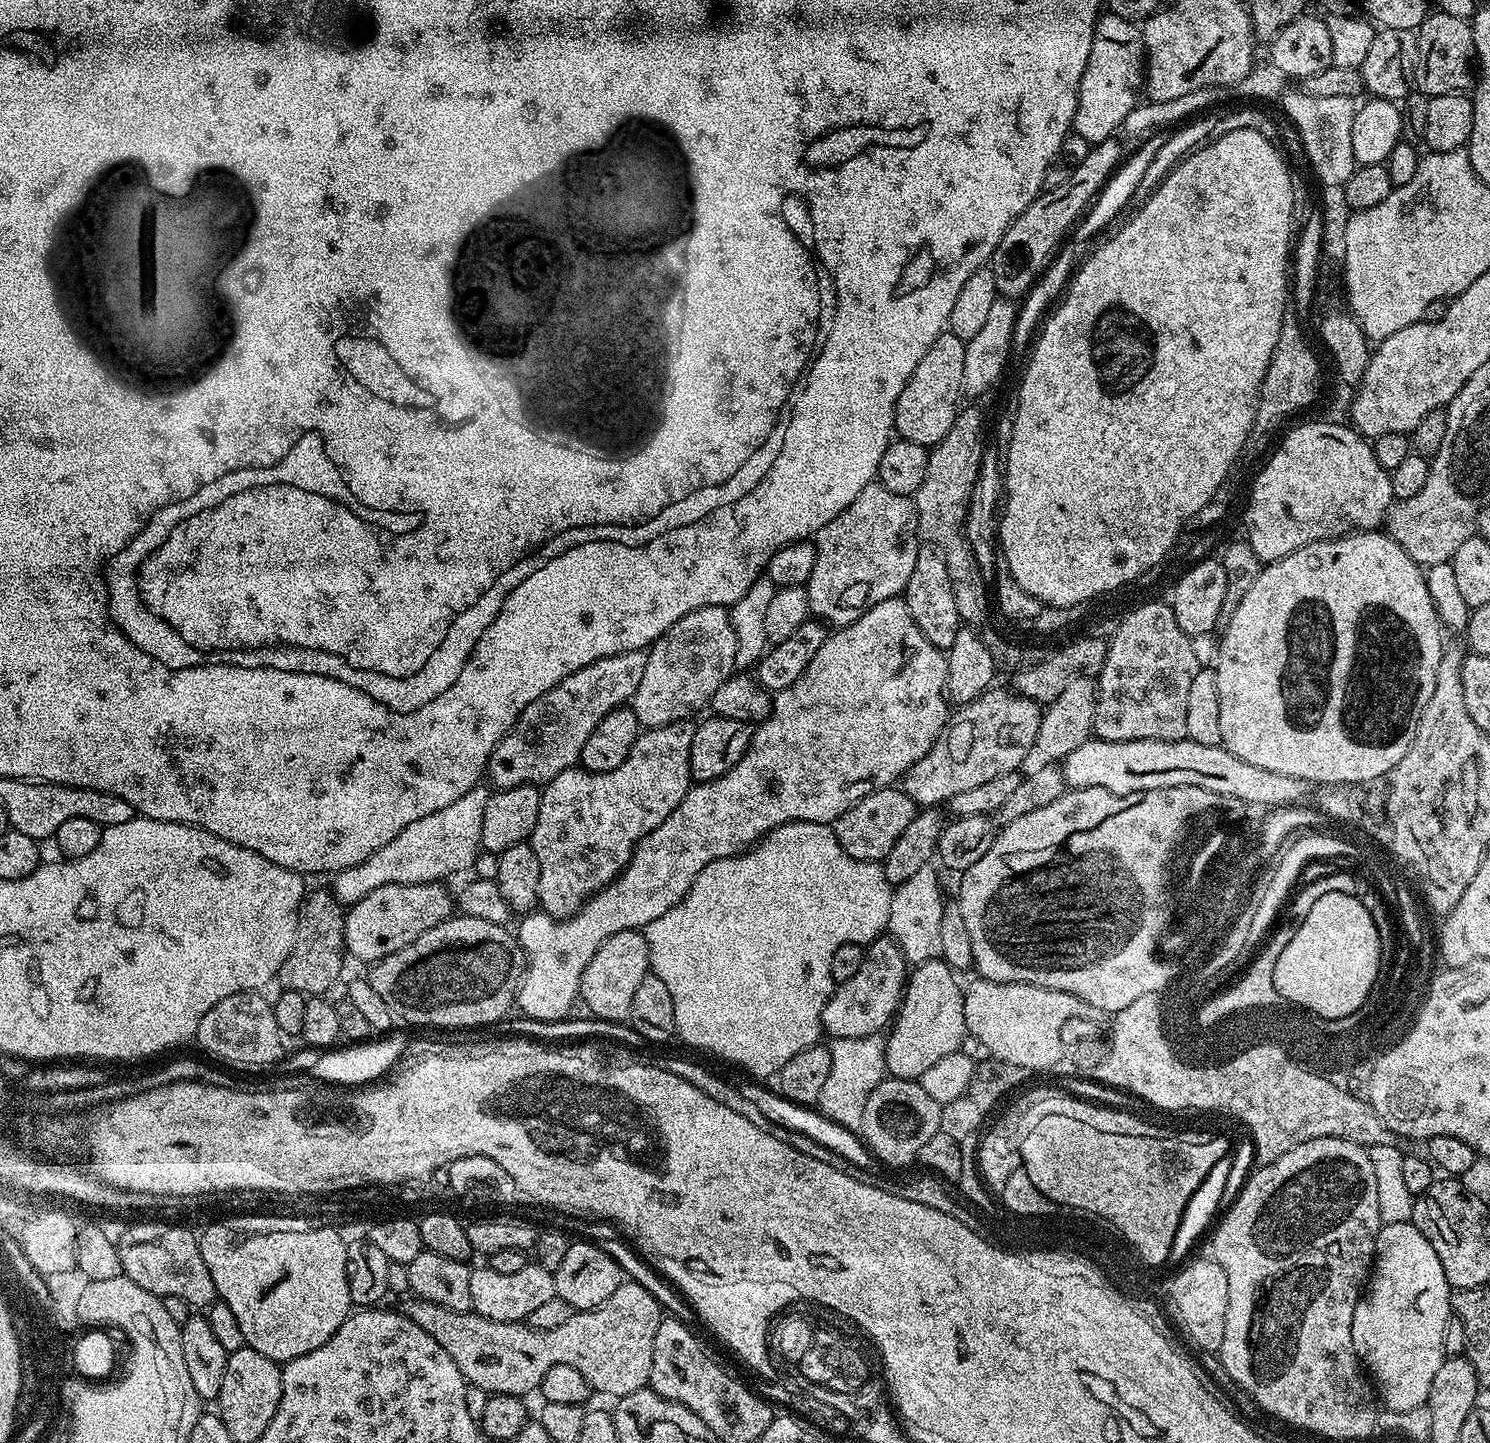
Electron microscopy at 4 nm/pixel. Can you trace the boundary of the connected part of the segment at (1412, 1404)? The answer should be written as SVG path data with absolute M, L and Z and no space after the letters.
M1394 1222L1393 1224L1385 1224L1381 1227L1376 1238L1376 1253L1374 1255L1374 1263L1370 1269L1370 1279L1367 1281L1366 1287L1363 1289L1361 1298L1359 1302L1357 1302L1356 1309L1354 1310L1352 1337L1354 1338L1354 1350L1356 1351L1356 1356L1359 1358L1361 1365L1363 1365L1366 1369L1367 1375L1370 1377L1371 1383L1374 1385L1375 1391L1378 1393L1382 1404L1382 1399L1384 1399L1384 1404L1386 1406L1385 1409L1387 1409L1388 1412L1413 1412L1415 1408L1422 1408L1427 1405L1428 1395L1430 1394L1430 1382L1434 1382L1434 1374L1438 1371L1438 1366L1442 1366L1442 1362L1445 1358L1444 1347L1442 1346L1442 1333L1446 1330L1446 1322L1448 1321L1448 1317L1452 1315L1452 1293L1453 1289L1450 1287L1446 1274L1442 1270L1442 1262L1438 1262L1438 1254L1434 1254L1434 1246L1430 1246L1430 1242L1426 1242L1426 1238L1420 1233L1420 1231L1418 1231L1415 1224L1411 1222Z

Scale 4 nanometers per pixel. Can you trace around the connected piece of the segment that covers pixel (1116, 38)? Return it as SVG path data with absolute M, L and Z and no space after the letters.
M1115 14L1101 15L1092 29L1092 49L1090 58L1086 62L1086 70L1082 74L1082 82L1078 90L1076 113L1072 119L1075 135L1086 138L1089 145L1100 143L1102 140L1115 137L1118 129L1123 125L1126 114L1138 103L1136 91L1143 89L1146 84L1146 57L1144 54L1144 37L1141 29L1131 20L1125 20Z

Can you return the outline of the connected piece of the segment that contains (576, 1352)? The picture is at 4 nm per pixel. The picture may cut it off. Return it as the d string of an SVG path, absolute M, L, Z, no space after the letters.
M625 1279L624 1284L618 1286L618 1290L614 1290L606 1302L602 1302L602 1306L585 1312L573 1311L568 1321L562 1326L554 1326L554 1330L529 1328L524 1322L494 1322L474 1311L446 1310L446 1306L438 1306L438 1302L426 1302L419 1298L408 1298L404 1302L404 1316L410 1318L410 1322L422 1326L422 1330L426 1330L426 1334L430 1334L430 1338L434 1338L434 1342L438 1342L446 1354L450 1354L469 1385L483 1392L527 1397L527 1392L535 1393L539 1389L550 1366L574 1366L574 1370L580 1371L582 1378L586 1378L593 1393L605 1392L611 1398L634 1394L634 1390L649 1387L650 1366L654 1362L654 1334L658 1334L662 1307L646 1287L636 1284L632 1279Z

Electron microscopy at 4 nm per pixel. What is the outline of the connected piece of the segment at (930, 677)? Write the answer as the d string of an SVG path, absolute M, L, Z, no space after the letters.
M897 598L886 602L878 602L878 606L866 610L866 614L862 614L862 618L858 618L850 626L835 629L828 635L826 642L822 642L818 654L814 654L814 658L810 658L810 666L806 666L806 670L802 670L802 678L798 678L798 682L794 682L794 686L790 686L772 696L772 707L768 710L768 716L755 725L752 741L746 750L746 754L742 754L742 758L733 768L726 770L726 774L722 774L713 780L702 780L693 783L686 794L686 798L682 798L682 802L670 814L670 818L666 818L666 822L662 822L662 826L658 826L658 830L646 834L646 838L642 838L636 844L636 849L632 851L632 861L624 867L624 871L612 883L592 896L580 907L580 911L575 912L567 920L555 920L552 916L547 916L543 910L533 910L521 919L524 921L520 924L518 939L520 947L524 949L526 961L524 978L520 981L519 992L516 993L516 1004L518 1008L524 1011L521 1013L529 1020L565 1019L571 1013L568 1011L575 1004L578 1004L582 974L586 970L590 958L594 958L598 946L602 946L602 942L606 942L606 938L610 938L622 930L627 928L643 930L650 922L654 922L654 918L662 918L662 914L666 914L666 910L673 908L685 896L692 883L698 878L698 874L702 874L702 870L706 870L706 866L710 862L727 856L739 856L741 852L751 848L756 841L761 840L769 832L783 824L805 820L815 824L831 825L842 814L846 814L846 810L850 805L866 798L866 794L870 794L879 788L895 785L904 773L910 770L910 766L914 766L914 762L918 762L918 758L922 758L936 745L936 740L940 737L940 733L944 731L950 719L950 711L948 712L950 704L946 699L947 687L947 655L941 649L935 648L930 642L926 642L926 634L922 634L922 630L918 630L918 626L914 622L914 618L910 618L910 610L905 606L903 599Z

